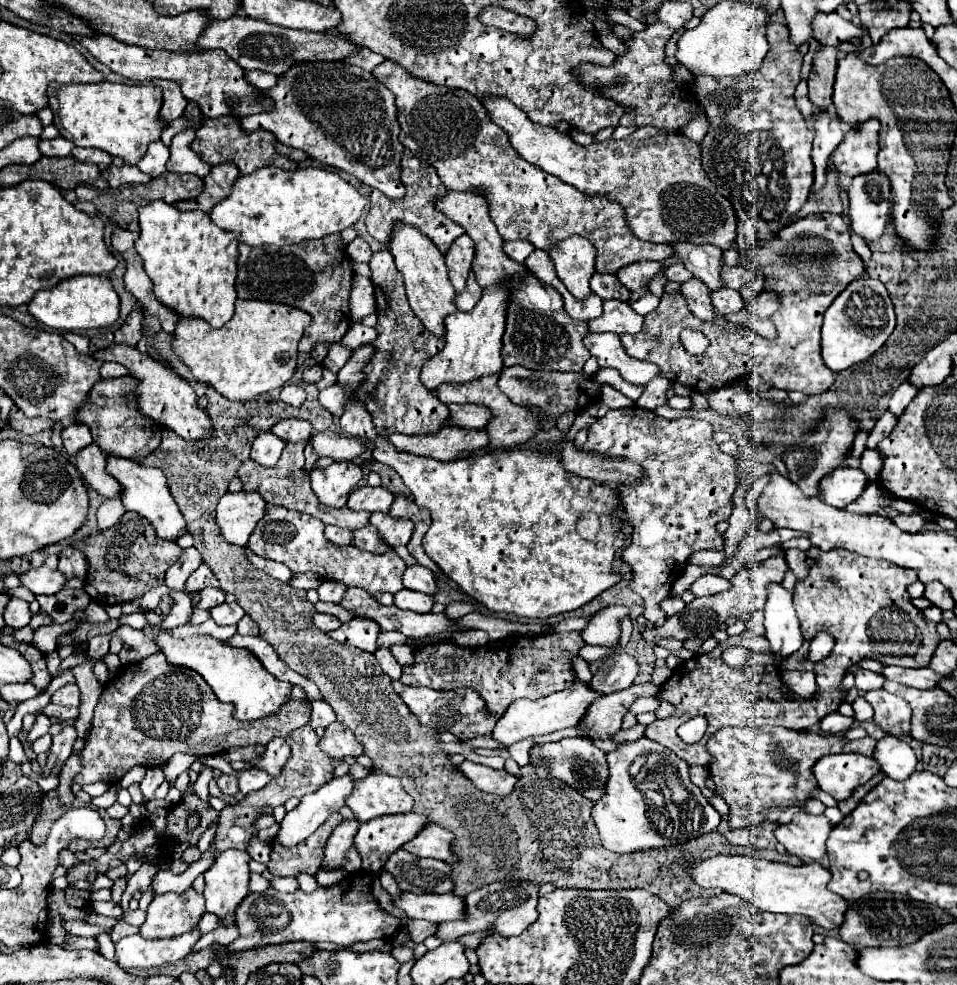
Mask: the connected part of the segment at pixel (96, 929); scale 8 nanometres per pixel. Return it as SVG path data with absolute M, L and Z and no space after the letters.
M67 921L63 923L63 926L68 933L84 937L95 937L101 933L112 932L112 928L90 925L82 921Z

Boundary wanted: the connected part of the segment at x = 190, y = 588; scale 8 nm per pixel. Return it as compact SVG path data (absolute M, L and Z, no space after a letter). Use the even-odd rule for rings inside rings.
M200 564L188 578L186 582L186 592L188 594L194 594L196 590L204 590L206 586L220 586L216 576L212 574L212 570L206 566L206 564Z

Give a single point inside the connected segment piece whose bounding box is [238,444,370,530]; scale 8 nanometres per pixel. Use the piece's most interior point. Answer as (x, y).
(286, 484)

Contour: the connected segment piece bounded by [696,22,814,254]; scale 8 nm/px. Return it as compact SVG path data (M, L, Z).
M770 22L766 26L766 38L770 50L758 72L736 78L696 78L698 102L710 122L700 142L702 170L734 206L738 218L736 242L744 254L756 240L768 240L784 228L790 216L808 200L814 184L814 164L810 160L814 134L808 130L794 102L802 56L790 44L786 24Z

